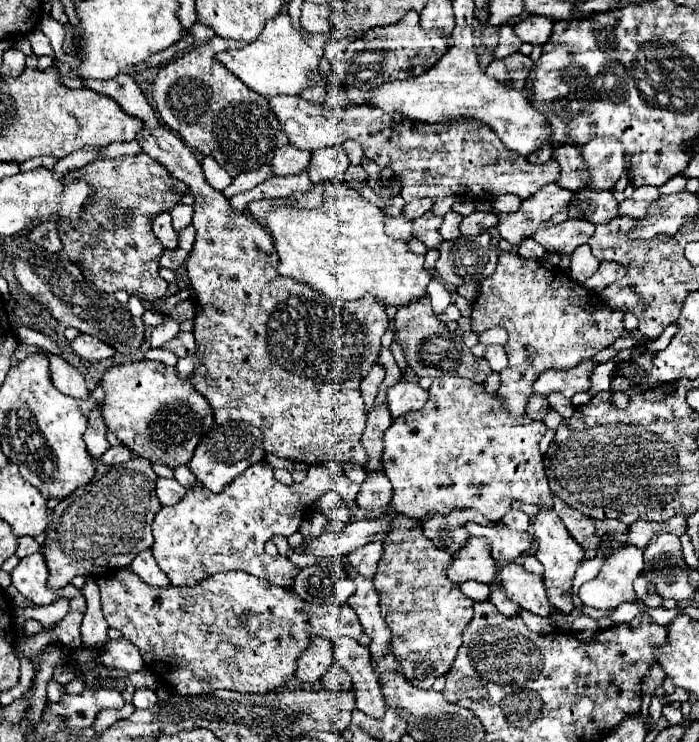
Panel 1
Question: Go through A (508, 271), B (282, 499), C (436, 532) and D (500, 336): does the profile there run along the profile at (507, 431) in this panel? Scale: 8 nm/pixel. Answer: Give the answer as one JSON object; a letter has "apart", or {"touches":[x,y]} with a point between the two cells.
{"A":{"touches":[507,408]},"B":"apart","C":{"touches":[461,509]},"D":"apart"}

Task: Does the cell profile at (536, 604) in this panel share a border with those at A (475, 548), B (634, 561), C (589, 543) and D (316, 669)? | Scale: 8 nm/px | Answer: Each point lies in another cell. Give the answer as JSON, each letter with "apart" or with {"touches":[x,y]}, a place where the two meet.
{"A":{"touches":[498,574]},"B":"apart","C":"apart","D":"apart"}

